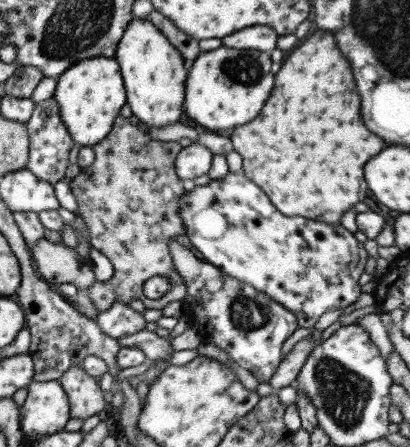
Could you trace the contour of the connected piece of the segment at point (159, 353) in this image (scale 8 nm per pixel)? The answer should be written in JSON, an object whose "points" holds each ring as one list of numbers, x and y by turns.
{"points":[[141,330,133,335,117,338,119,347,139,348,147,360,168,359,171,354,170,341,166,337,157,336,154,332]]}

